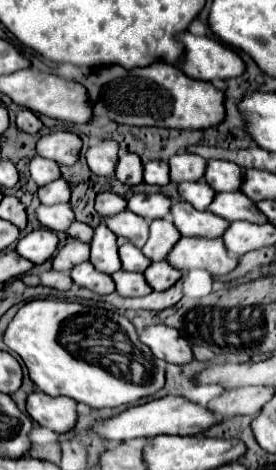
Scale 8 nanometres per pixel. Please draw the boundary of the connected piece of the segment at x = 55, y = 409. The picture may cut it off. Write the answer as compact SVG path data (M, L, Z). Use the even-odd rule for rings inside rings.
M33 390L27 396L27 412L29 416L39 424L45 426L53 432L69 432L75 426L77 420L77 412L75 412L77 402L71 398L63 398L63 396L49 396L43 394L41 390Z

